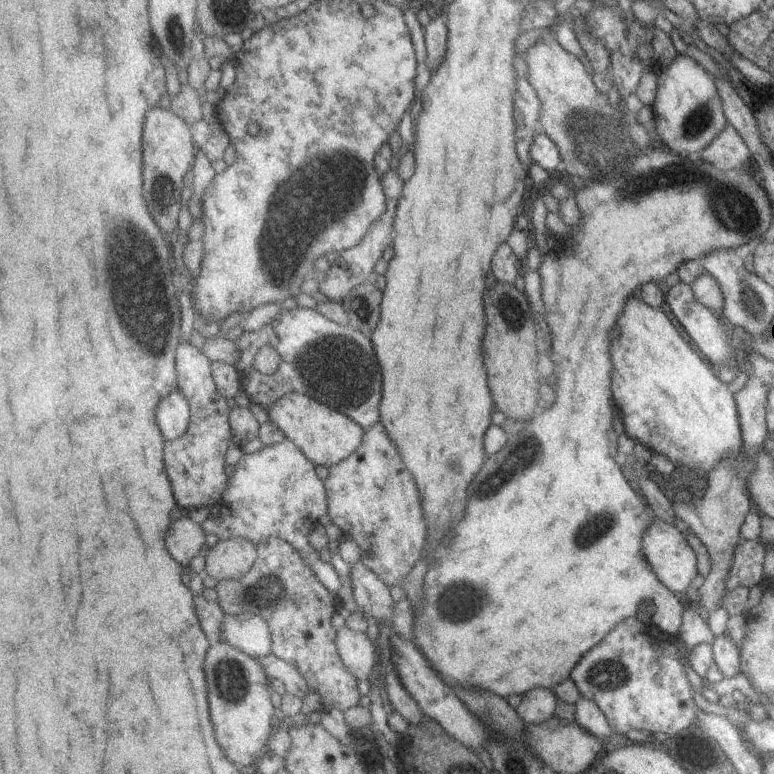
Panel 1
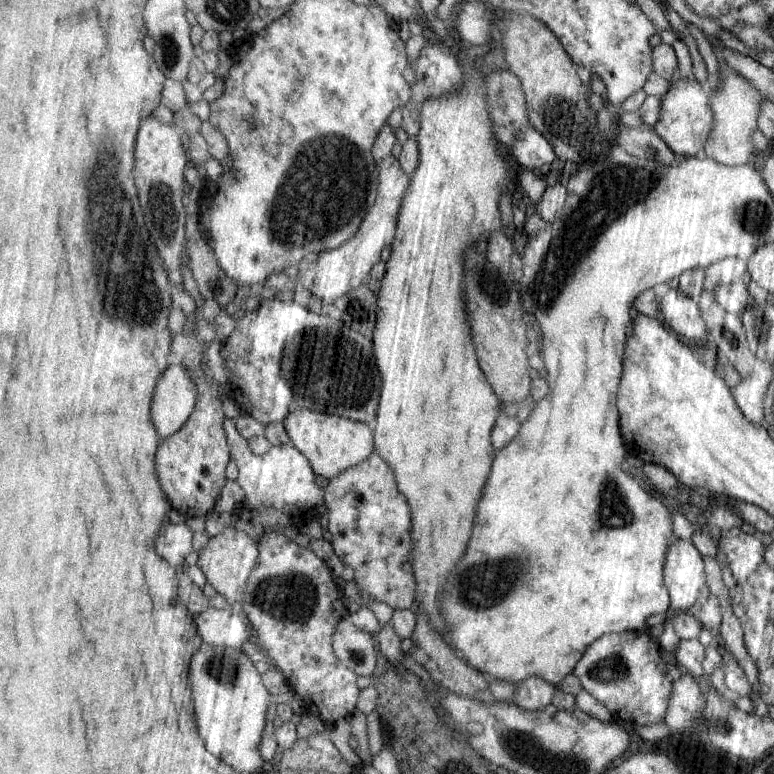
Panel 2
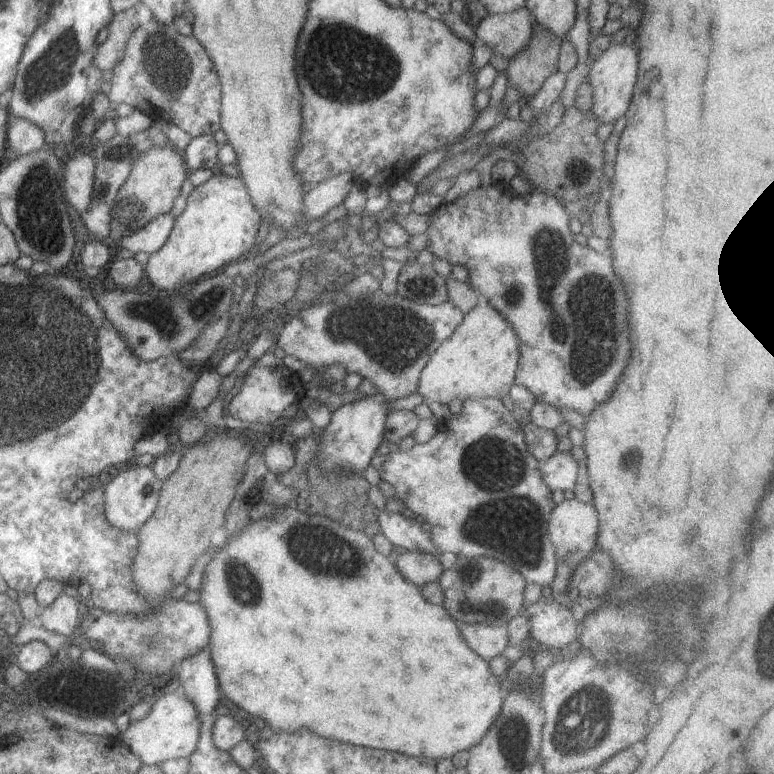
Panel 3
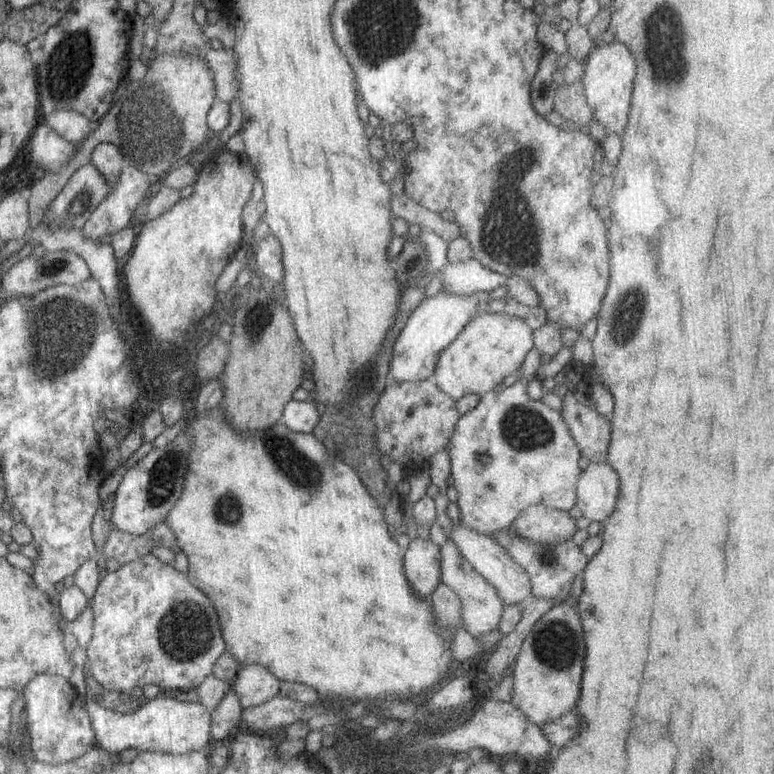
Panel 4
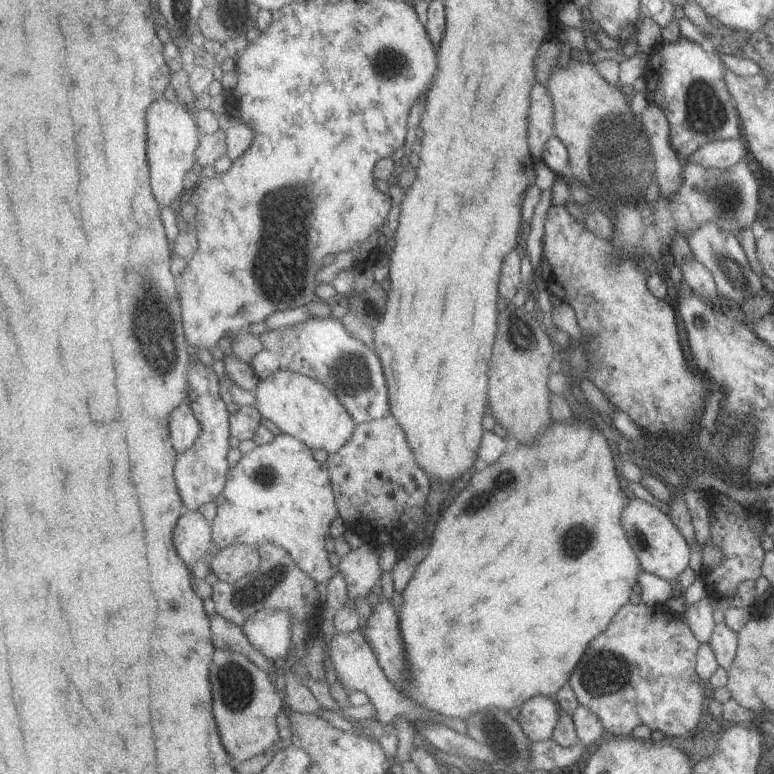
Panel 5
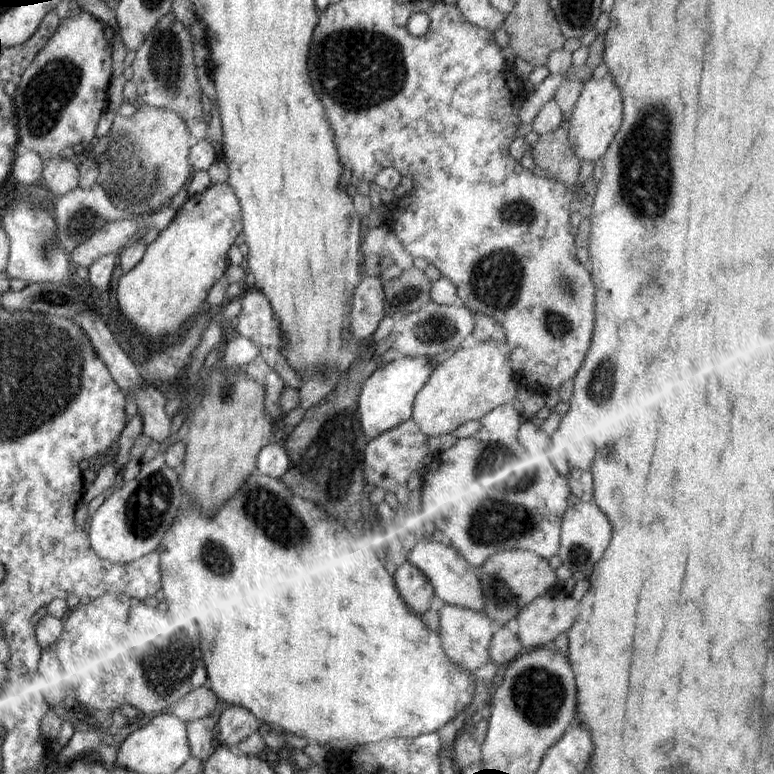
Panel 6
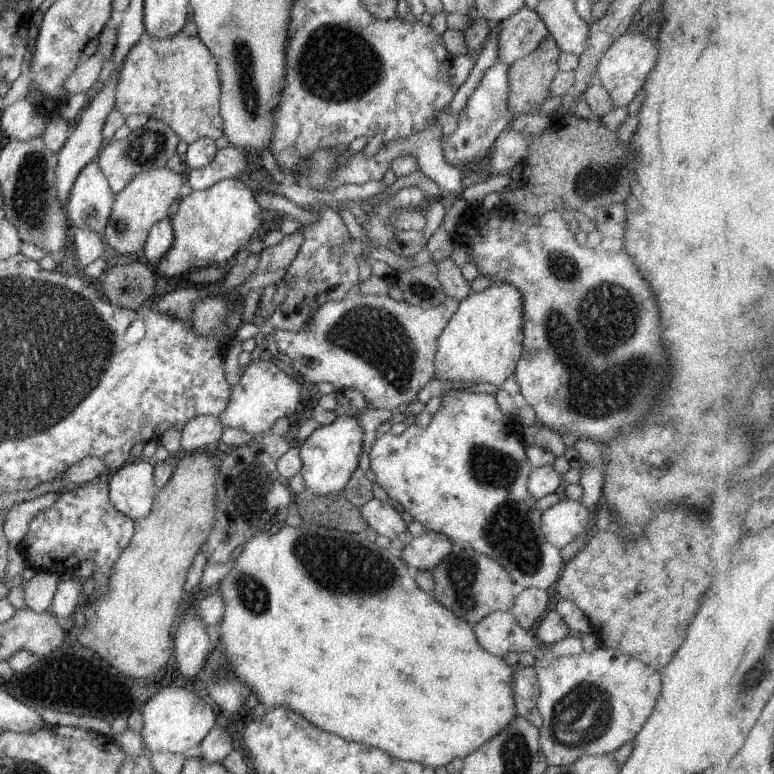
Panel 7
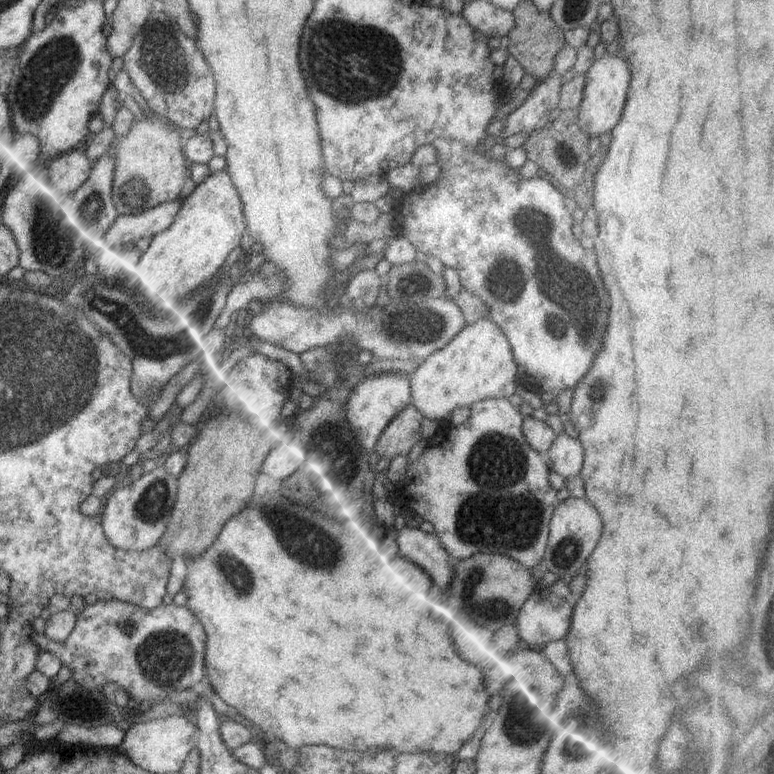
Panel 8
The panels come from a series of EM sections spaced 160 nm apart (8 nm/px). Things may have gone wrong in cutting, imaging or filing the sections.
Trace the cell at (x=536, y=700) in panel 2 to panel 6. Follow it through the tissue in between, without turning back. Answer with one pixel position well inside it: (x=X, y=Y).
(x=233, y=725)

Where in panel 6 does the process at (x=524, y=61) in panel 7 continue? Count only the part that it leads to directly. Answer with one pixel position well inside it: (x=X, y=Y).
(x=535, y=33)

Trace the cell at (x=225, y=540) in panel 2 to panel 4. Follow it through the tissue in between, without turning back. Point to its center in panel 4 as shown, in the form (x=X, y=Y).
(x=539, y=525)

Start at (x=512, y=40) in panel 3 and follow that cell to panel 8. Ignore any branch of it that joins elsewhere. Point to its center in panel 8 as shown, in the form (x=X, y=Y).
(x=490, y=20)

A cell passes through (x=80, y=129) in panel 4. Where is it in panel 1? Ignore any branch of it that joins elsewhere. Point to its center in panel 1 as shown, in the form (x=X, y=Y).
(x=727, y=151)

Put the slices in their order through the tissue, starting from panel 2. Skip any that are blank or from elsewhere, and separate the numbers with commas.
2, 1, 5, 4, 6, 8, 3, 7

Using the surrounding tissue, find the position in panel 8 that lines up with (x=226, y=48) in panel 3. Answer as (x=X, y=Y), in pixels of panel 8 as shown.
(x=222, y=44)

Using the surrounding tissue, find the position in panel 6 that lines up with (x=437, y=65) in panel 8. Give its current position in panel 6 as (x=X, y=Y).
(x=436, y=71)

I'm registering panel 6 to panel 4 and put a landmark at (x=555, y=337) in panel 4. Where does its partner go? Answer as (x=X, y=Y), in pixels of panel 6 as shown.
(x=535, y=384)

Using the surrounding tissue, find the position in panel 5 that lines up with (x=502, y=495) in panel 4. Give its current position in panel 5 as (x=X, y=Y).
(x=289, y=538)

